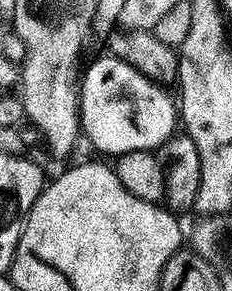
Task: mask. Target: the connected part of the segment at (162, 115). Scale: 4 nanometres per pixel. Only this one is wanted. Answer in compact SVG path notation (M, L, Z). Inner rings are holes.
M102 54L93 65L84 69L81 77L81 131L101 152L110 152L113 158L124 152L143 150L153 152L166 144L179 128L179 108L169 97L168 87L162 86L151 76L144 76L135 66L119 58Z

